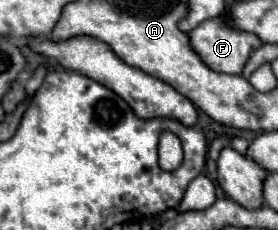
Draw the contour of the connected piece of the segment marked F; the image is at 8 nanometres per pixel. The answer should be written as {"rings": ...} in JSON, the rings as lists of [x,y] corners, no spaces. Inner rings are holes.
{"rings":[[[223,16],[205,20],[191,30],[189,44],[211,70],[223,74],[239,74],[249,52],[261,46],[257,36],[231,28]]]}

